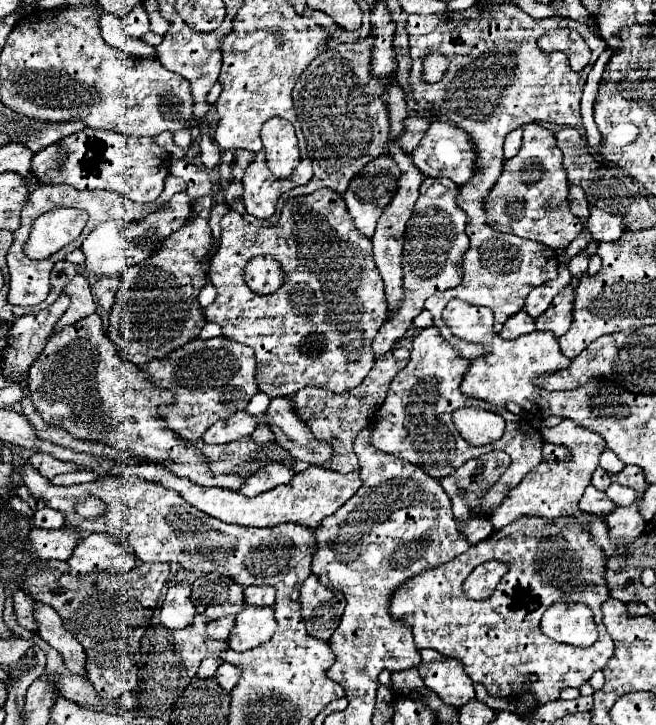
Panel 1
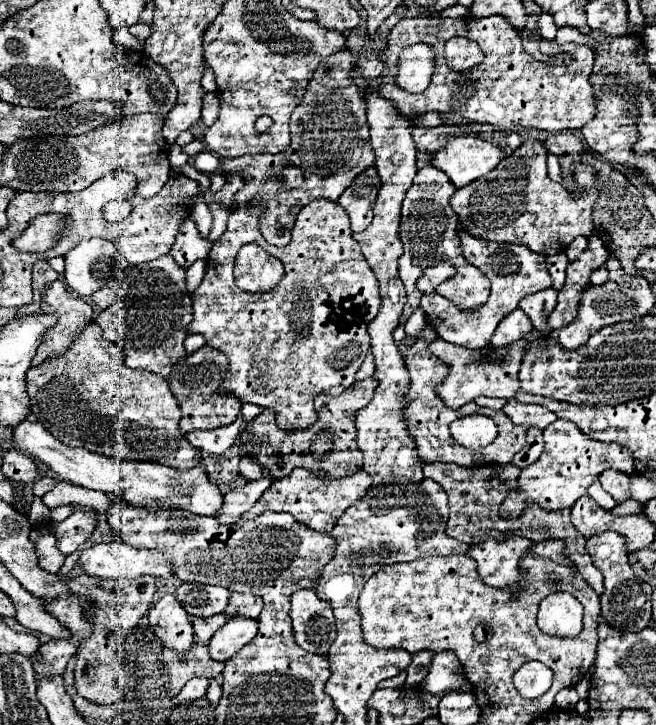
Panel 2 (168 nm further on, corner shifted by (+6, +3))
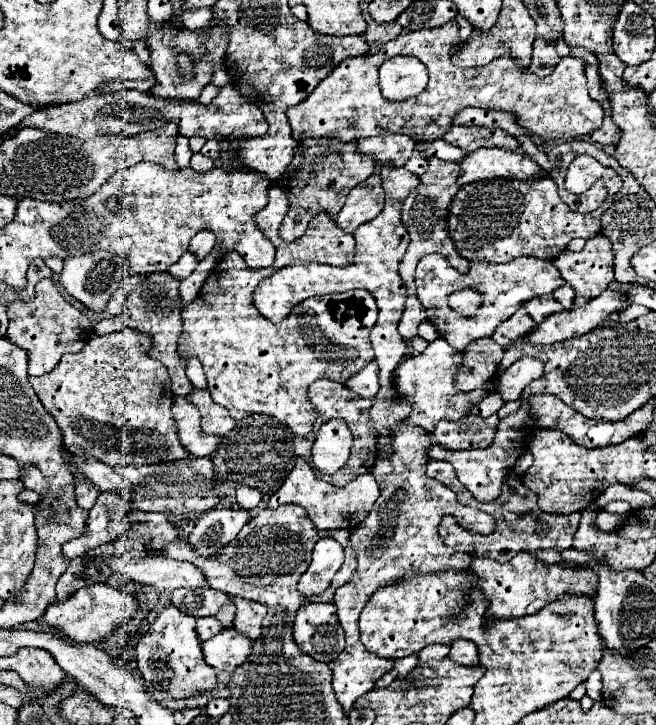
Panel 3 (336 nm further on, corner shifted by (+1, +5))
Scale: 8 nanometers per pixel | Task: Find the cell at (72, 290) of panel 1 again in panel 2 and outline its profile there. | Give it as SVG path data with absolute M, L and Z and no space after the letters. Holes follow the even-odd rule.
M55 280L45 290L41 312L55 312L59 316L59 322L45 332L31 366L41 364L45 358L63 354L79 330L83 330L83 326L93 318L91 304L87 304L81 296L69 292L61 280Z

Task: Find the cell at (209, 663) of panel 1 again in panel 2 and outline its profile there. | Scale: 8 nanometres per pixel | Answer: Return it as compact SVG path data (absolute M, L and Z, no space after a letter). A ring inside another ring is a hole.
M199 676L191 678L191 680L185 684L185 688L173 698L173 706L185 704L185 702L191 702L191 700L195 700L195 698L205 696L207 686L209 686L209 678L199 678Z

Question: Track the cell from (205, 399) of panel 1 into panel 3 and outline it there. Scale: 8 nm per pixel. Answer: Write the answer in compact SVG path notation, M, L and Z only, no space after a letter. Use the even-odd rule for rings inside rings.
M192 390L192 394L188 394L188 400L200 410L202 430L206 434L226 436L236 426L236 422L230 418L228 410L220 408L216 402L212 402L212 398L208 396L208 390Z

